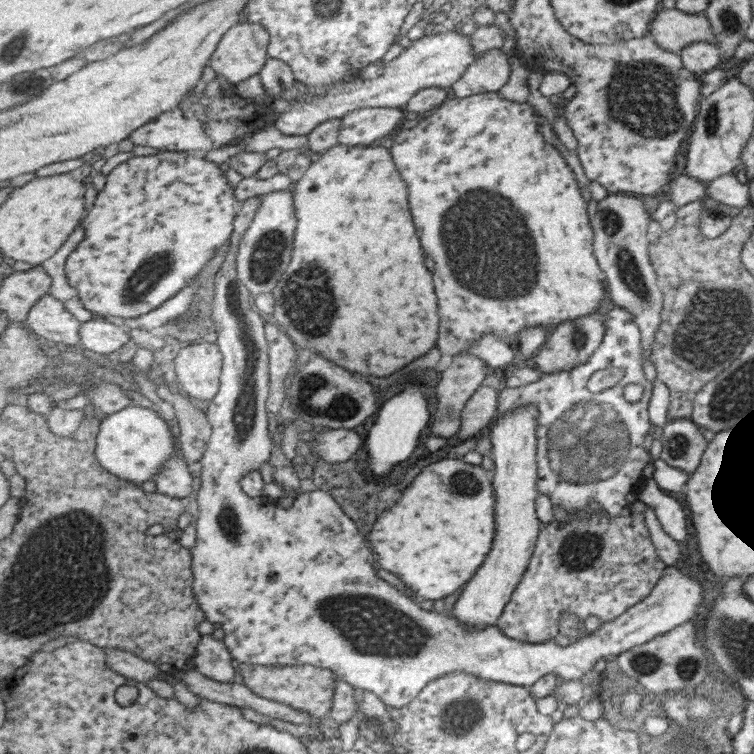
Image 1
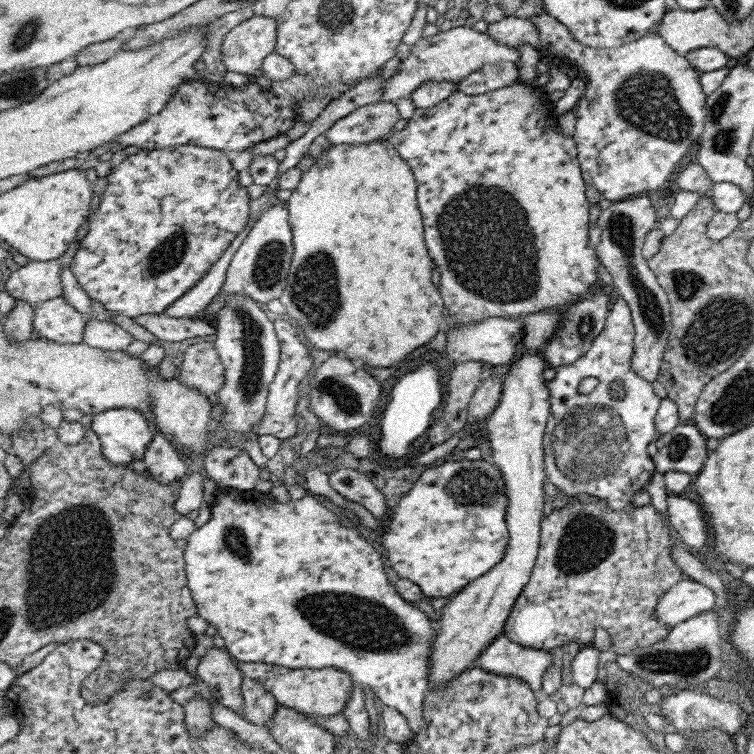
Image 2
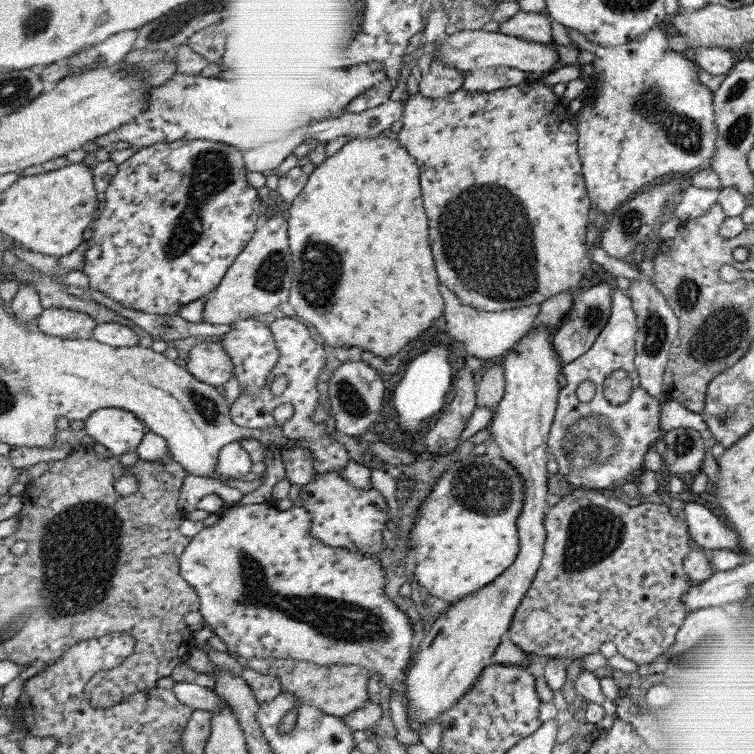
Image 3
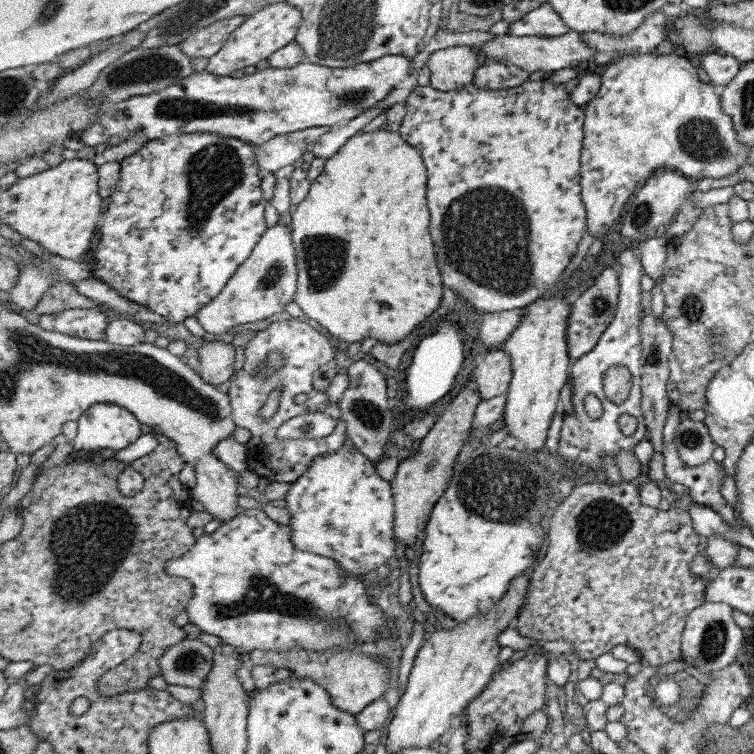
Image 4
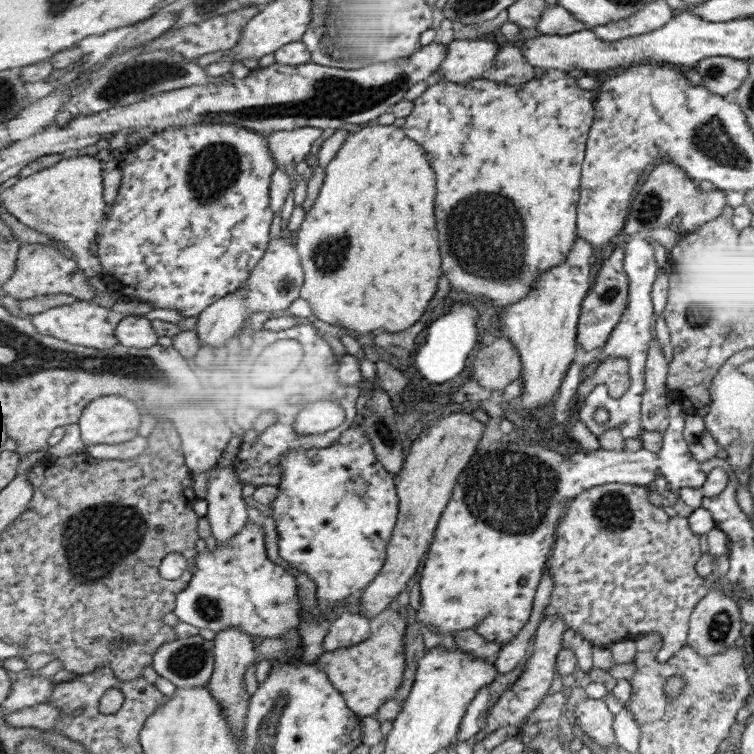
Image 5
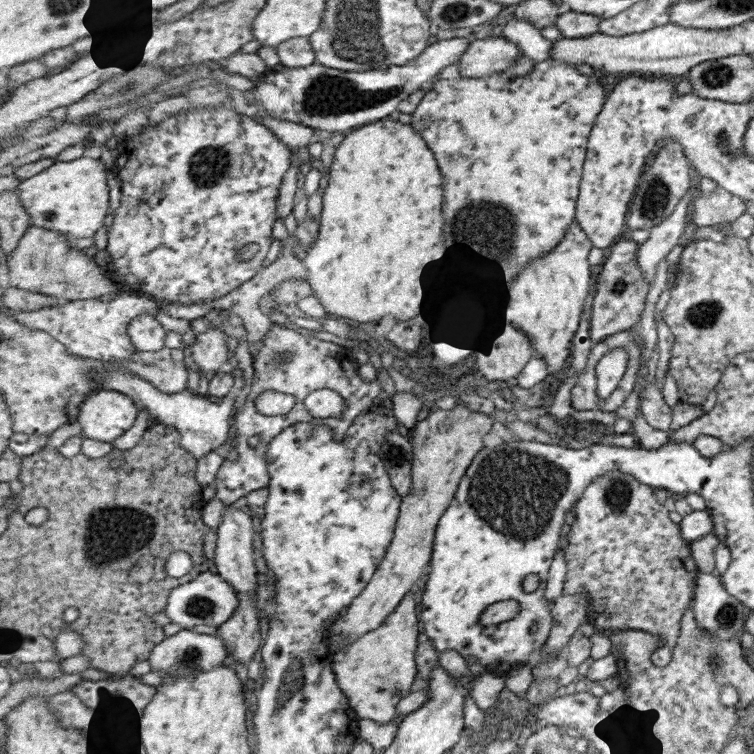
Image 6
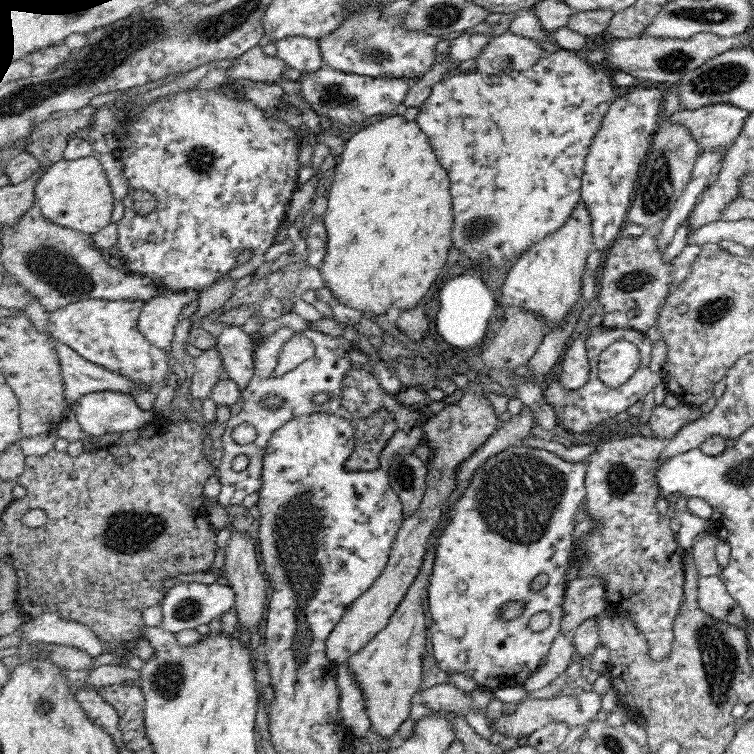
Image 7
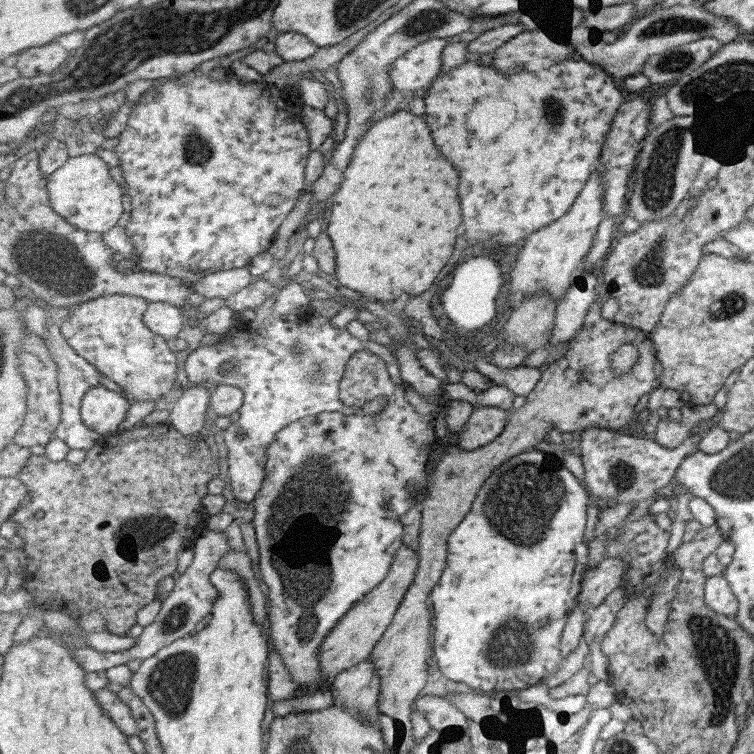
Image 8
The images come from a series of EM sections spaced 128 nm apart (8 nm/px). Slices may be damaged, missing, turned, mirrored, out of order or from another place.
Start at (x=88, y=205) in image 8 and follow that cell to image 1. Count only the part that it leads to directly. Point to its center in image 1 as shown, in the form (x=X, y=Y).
(x=32, y=227)

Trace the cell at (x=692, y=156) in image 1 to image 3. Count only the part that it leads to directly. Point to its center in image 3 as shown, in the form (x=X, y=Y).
(x=744, y=96)

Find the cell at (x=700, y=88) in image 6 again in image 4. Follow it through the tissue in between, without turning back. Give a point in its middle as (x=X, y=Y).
(x=721, y=69)

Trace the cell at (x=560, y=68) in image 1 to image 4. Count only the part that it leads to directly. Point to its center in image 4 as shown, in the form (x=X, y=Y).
(x=652, y=112)

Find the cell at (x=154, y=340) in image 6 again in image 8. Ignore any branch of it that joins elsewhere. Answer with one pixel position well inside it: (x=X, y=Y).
(x=162, y=318)

